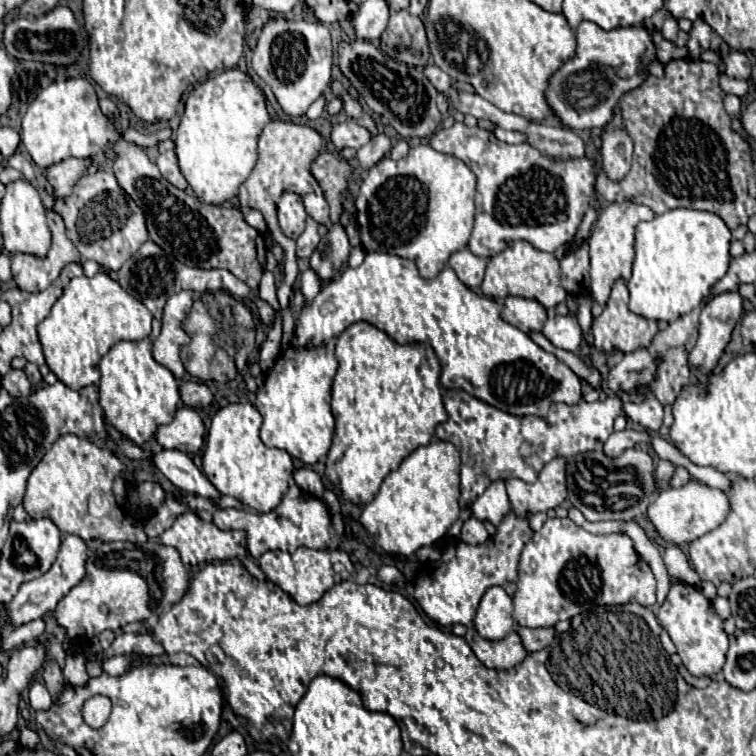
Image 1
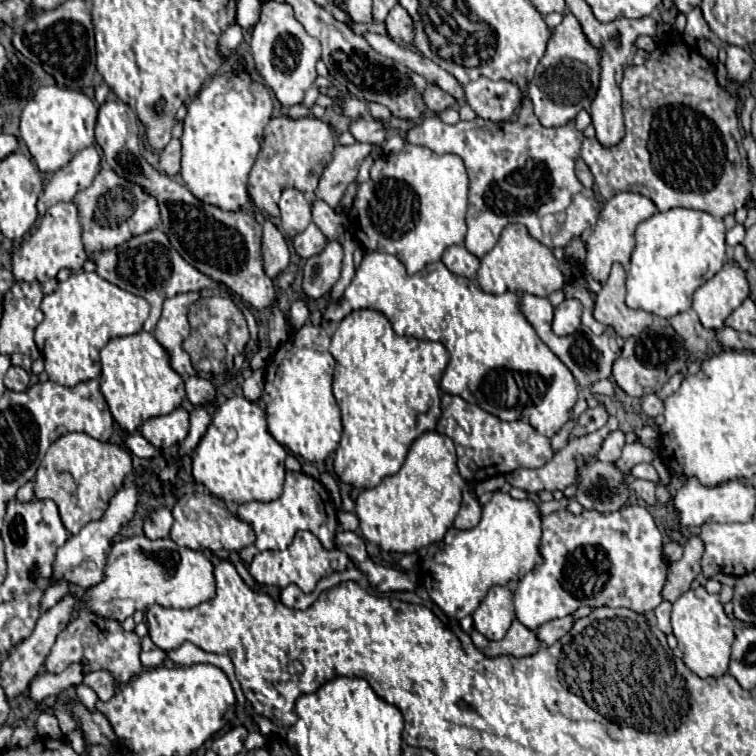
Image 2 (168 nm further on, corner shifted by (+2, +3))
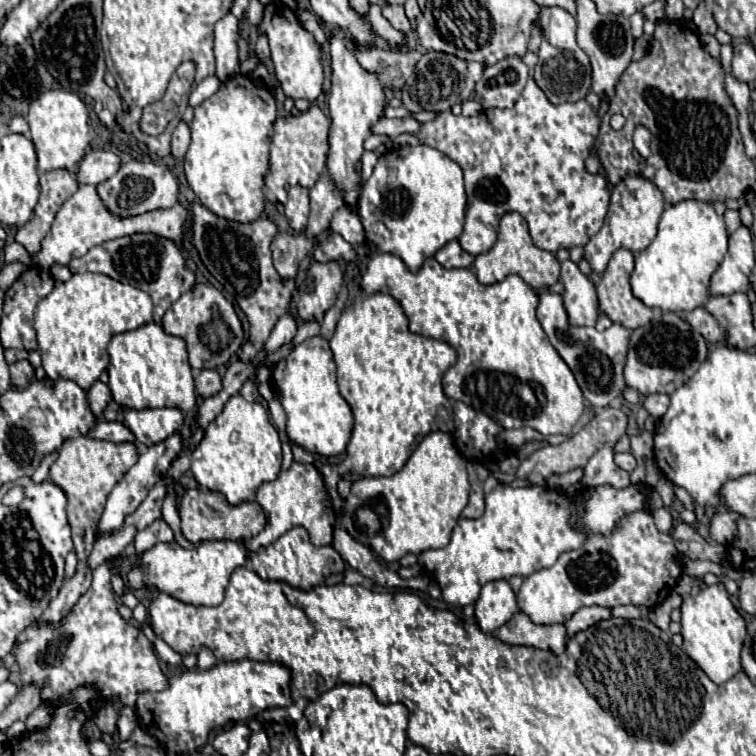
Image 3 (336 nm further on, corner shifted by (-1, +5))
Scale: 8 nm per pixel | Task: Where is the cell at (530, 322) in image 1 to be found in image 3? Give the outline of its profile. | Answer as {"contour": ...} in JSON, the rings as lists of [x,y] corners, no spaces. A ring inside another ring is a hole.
{"contour":[[[543,290],[539,294],[537,320],[541,322],[549,342],[553,344],[553,348],[559,352],[559,356],[565,360],[565,364],[575,374],[575,380],[577,380],[579,388],[583,390],[583,396],[595,408],[609,406],[609,402],[613,398],[617,398],[621,394],[621,390],[625,388],[625,380],[623,380],[623,374],[621,374],[621,368],[625,366],[625,358],[621,358],[621,362],[615,362],[615,358],[613,358],[613,354],[611,354],[611,350],[605,342],[605,336],[601,332],[597,332],[595,328],[587,330],[587,328],[571,326],[559,294],[553,294],[549,290]]]}

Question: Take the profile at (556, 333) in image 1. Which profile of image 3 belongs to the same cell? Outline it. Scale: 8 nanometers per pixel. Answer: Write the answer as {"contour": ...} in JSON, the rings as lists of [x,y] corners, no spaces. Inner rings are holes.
{"contour":[[[565,260],[561,264],[561,282],[565,284],[563,304],[573,326],[595,326],[599,310],[597,310],[597,294],[593,282],[581,274],[575,262]]]}

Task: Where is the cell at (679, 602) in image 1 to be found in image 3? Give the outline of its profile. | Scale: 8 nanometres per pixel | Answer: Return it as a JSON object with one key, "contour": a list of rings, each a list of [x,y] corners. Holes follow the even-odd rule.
{"contour":[[[723,584],[703,586],[697,596],[683,598],[683,604],[681,604],[683,650],[715,684],[723,684],[731,680],[741,670],[739,652],[741,652],[745,634],[747,634],[745,620],[731,604]]]}

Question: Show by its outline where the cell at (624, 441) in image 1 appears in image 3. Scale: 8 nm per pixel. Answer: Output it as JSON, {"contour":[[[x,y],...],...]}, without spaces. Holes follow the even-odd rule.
{"contour":[[[605,444],[599,452],[591,456],[591,460],[587,462],[587,474],[581,480],[585,488],[595,488],[601,484],[611,484],[615,488],[627,488],[631,484],[629,476],[617,476],[619,468],[613,462],[613,454],[615,454],[615,444]]]}

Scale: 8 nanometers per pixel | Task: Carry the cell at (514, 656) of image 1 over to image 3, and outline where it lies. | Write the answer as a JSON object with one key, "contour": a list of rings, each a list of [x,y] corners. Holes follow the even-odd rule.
{"contour":[[[517,612],[515,618],[507,622],[507,626],[501,626],[497,630],[497,638],[511,646],[533,646],[539,650],[551,650],[555,654],[565,650],[567,640],[563,624],[537,626],[523,612]]]}

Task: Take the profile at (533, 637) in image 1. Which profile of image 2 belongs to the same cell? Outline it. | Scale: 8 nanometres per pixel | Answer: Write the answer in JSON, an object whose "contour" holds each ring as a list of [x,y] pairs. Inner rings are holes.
{"contour":[[[570,614],[570,616],[558,618],[558,620],[550,620],[548,624],[540,626],[540,628],[536,630],[536,634],[538,634],[538,638],[542,640],[542,644],[552,646],[556,640],[560,640],[564,634],[568,634],[568,632],[572,630],[572,626],[574,626],[574,616]]]}

